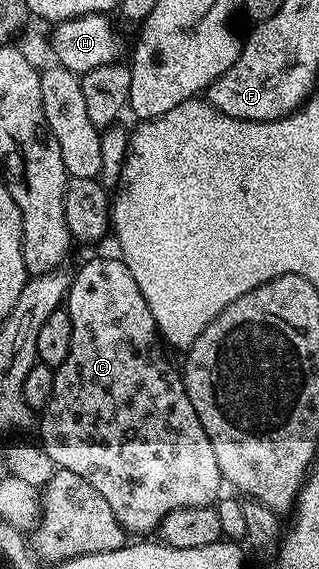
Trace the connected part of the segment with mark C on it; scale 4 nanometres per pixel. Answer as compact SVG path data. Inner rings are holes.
M120 257L93 258L77 275L73 274L67 295L71 316L71 352L55 370L51 400L39 418L39 445L51 456L58 470L83 476L115 512L115 520L126 535L149 536L161 521L179 508L213 506L222 497L223 479L211 440L199 424L195 404L187 396L182 371L165 359L157 325L135 284L135 276Z

